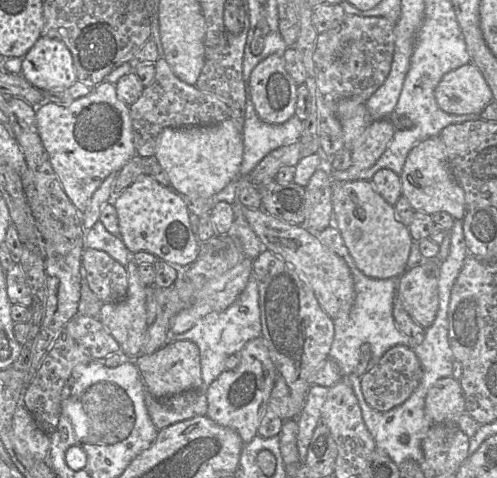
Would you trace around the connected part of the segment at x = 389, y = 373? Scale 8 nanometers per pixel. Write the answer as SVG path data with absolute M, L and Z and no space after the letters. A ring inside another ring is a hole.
M396 345L360 377L361 390L365 401L379 412L387 412L404 403L418 387L422 378L422 366L414 349Z

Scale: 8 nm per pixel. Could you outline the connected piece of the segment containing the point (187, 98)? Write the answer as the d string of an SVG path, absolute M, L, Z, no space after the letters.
M159 58L154 65L155 77L153 82L145 87L139 99L129 106L136 153L141 157L148 158L155 155L158 138L167 128L215 125L230 118L230 108L223 99L213 94L202 92L194 85L180 80L163 58Z

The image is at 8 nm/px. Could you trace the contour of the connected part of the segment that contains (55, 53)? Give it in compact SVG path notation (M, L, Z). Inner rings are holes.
M41 37L23 57L21 75L40 91L67 89L78 81L68 47L47 37Z

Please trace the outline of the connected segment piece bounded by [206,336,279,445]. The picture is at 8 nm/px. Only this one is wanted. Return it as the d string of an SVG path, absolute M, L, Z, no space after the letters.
M262 336L249 341L240 351L240 355L240 363L234 370L224 370L206 387L206 416L215 423L237 432L246 445L258 435L260 421L269 404L271 391L279 373Z

